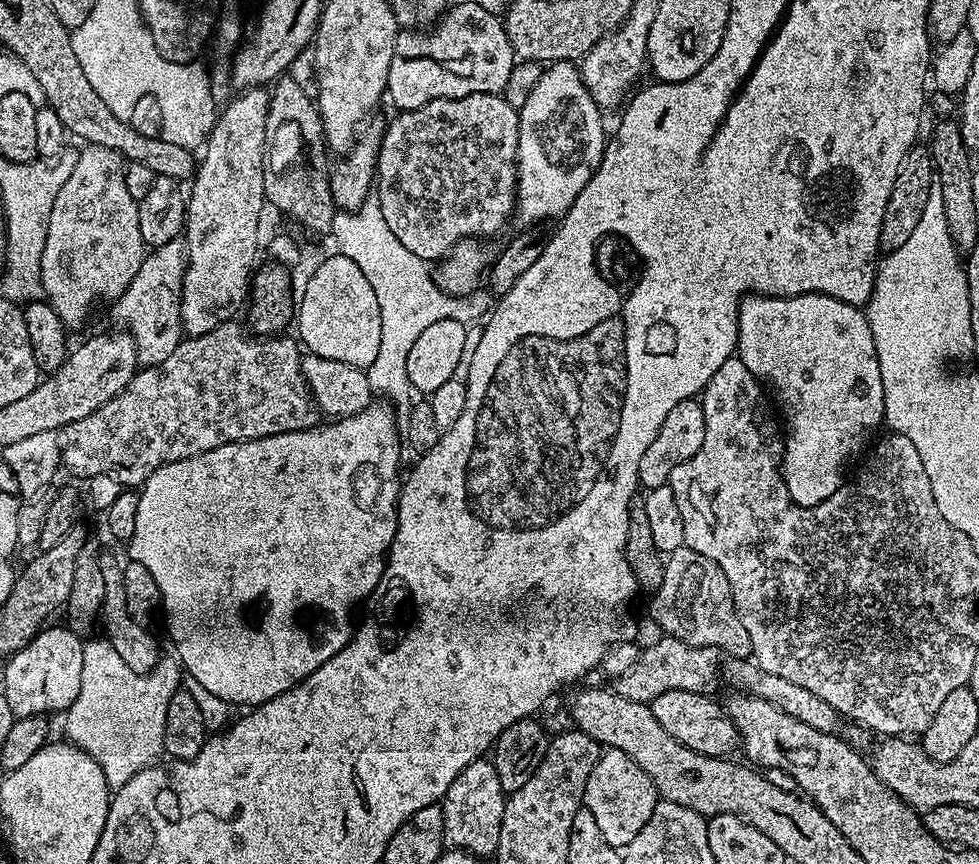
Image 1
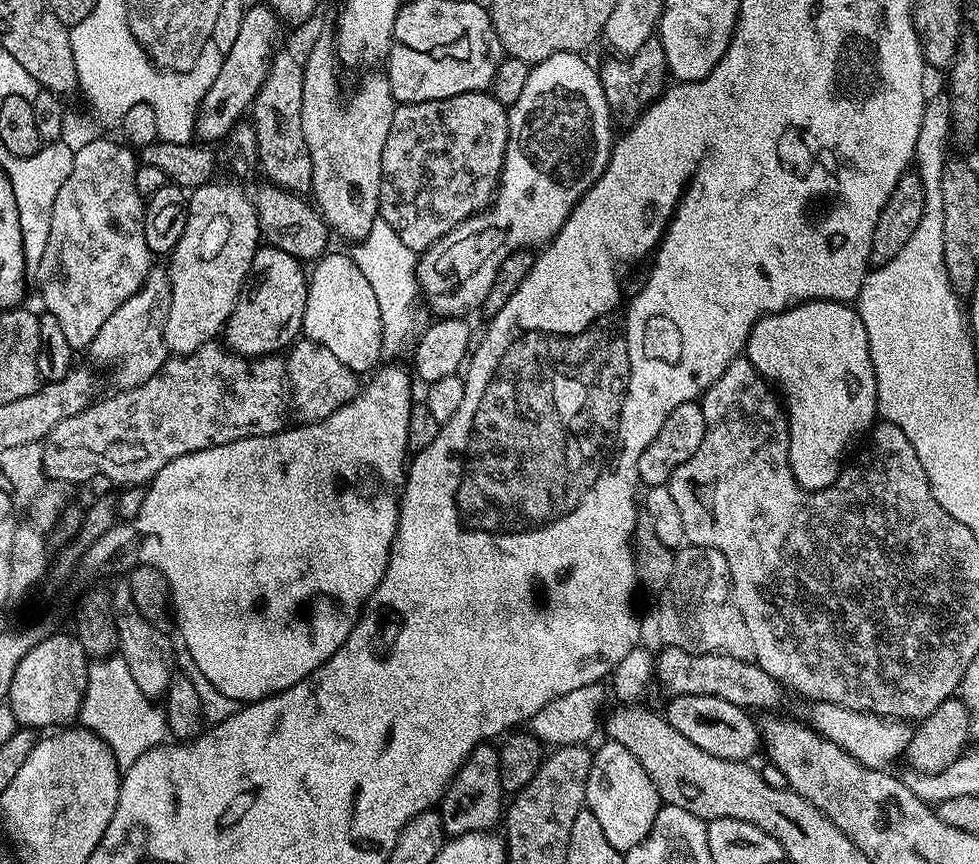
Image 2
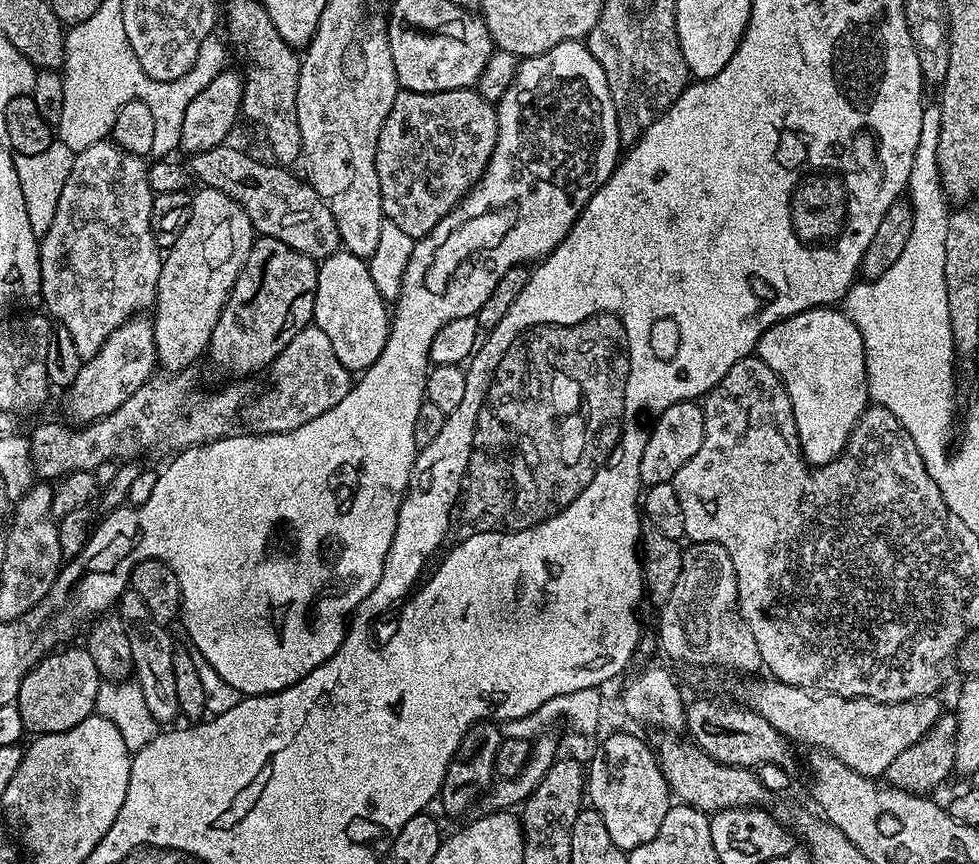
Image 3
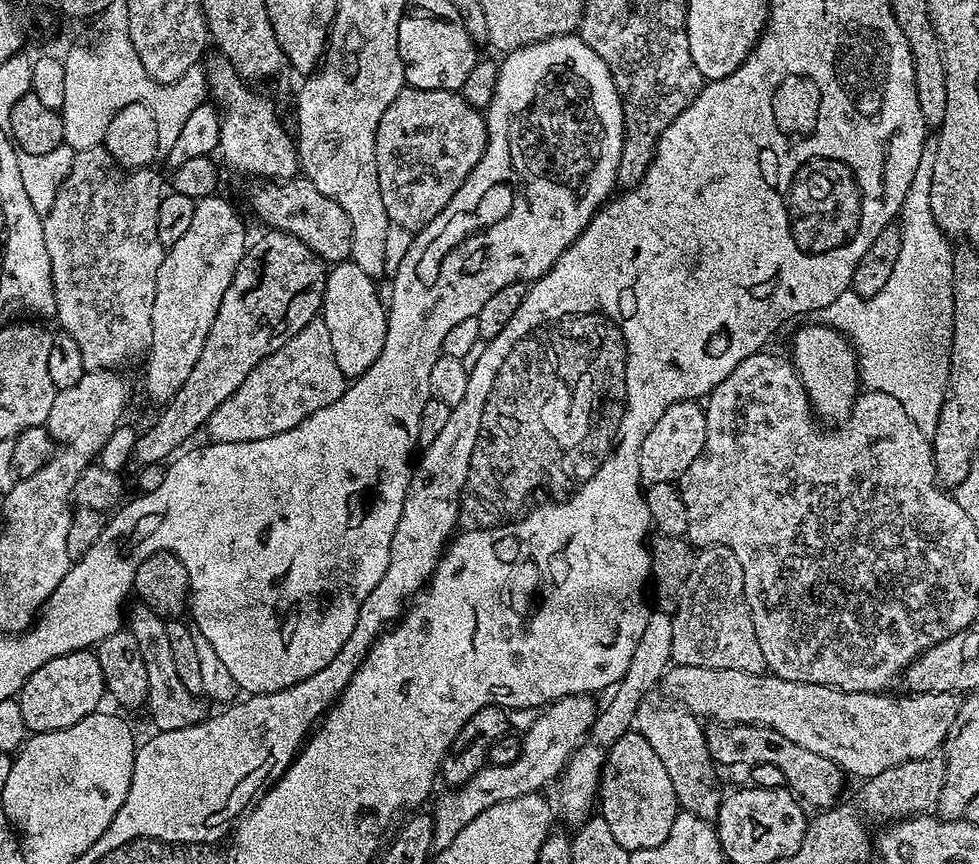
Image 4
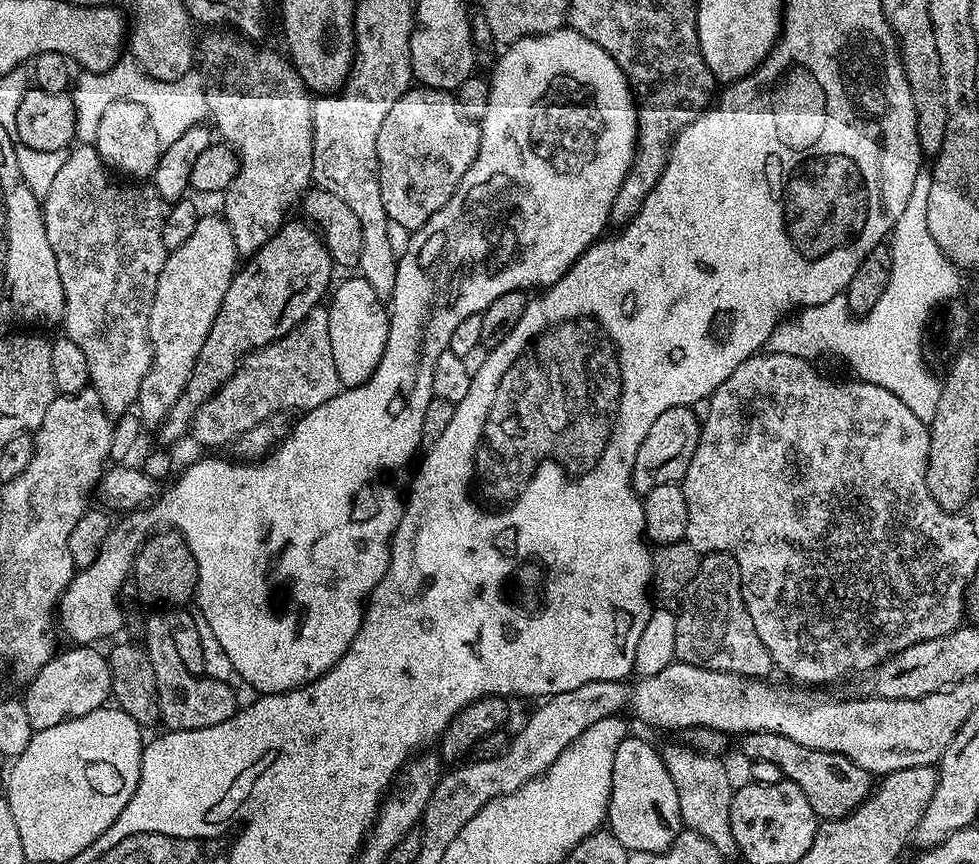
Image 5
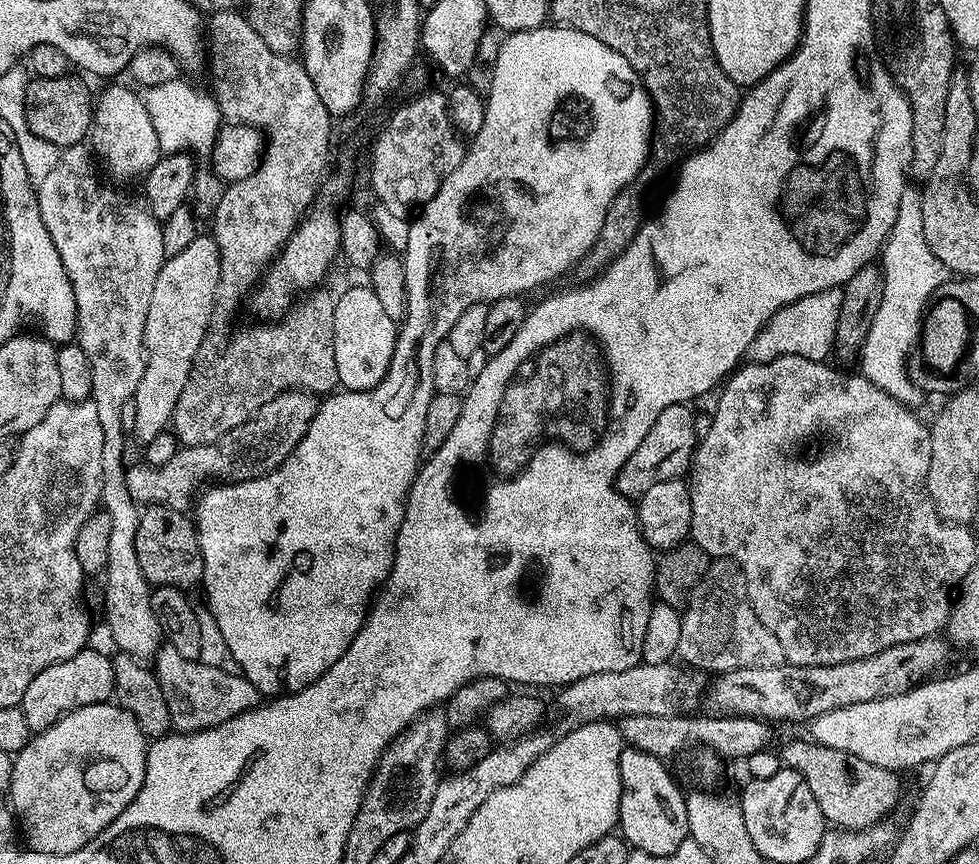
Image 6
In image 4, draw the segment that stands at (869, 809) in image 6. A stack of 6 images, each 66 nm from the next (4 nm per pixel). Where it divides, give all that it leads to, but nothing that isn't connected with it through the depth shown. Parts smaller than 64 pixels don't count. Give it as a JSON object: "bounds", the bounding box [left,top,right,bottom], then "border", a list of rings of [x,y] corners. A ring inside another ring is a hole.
{"bounds":[704,724,846,810],"border":[[[717,724],[707,725],[704,733],[708,749],[713,761],[720,764],[745,764],[745,769],[754,766],[774,766],[782,770],[785,785],[805,805],[816,810],[827,810],[841,799],[840,791],[844,788],[846,773],[830,758],[822,758],[822,754],[813,754],[798,742],[790,742],[790,738],[778,734],[778,730],[767,728],[761,724]],[[840,796],[840,797],[839,797]]]}

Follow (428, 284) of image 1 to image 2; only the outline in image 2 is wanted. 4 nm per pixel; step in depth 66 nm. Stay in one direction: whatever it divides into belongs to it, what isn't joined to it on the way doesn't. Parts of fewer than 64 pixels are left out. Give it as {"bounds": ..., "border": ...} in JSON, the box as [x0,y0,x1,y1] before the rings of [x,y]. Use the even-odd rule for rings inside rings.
{"bounds":[351,218,422,357],"border":[[[379,218],[374,222],[374,226],[370,226],[370,234],[366,234],[366,238],[353,248],[356,249],[351,249],[351,258],[358,270],[362,270],[366,282],[370,282],[374,289],[374,298],[378,298],[378,314],[382,314],[382,353],[385,357],[396,356],[408,343],[413,343],[418,332],[416,319],[420,316],[422,289],[416,277],[417,253],[412,252],[410,246],[406,246],[406,242],[402,242],[402,238],[398,238],[398,234],[394,234],[394,230],[390,230],[390,226]]]}

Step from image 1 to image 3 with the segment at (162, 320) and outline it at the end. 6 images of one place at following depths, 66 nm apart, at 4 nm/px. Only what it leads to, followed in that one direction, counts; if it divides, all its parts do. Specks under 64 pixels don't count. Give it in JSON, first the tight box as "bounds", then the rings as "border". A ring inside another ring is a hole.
{"bounds":[64,318,157,426],"border":[[[133,318],[127,320],[98,350],[98,354],[87,357],[78,370],[78,378],[66,389],[64,412],[73,425],[83,426],[114,414],[118,406],[126,402],[157,371],[156,347],[151,319]]]}

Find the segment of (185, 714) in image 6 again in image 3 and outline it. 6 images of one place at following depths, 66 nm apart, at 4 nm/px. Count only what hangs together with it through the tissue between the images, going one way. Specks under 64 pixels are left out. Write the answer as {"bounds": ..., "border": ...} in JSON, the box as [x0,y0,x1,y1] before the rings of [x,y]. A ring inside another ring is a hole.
{"bounds":[118,590,180,726],"border":[[[126,590],[118,598],[118,615],[121,620],[131,622],[128,624],[128,637],[134,665],[134,680],[142,690],[142,698],[146,702],[146,710],[156,719],[157,725],[168,726],[172,719],[180,716],[178,706],[178,690],[174,690],[174,666],[172,665],[172,649],[174,641],[168,633],[169,629],[153,620],[146,610],[146,602],[138,598],[138,594]]]}

